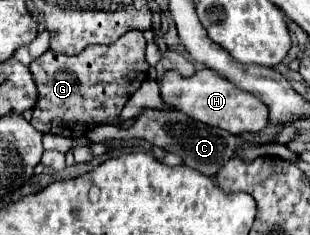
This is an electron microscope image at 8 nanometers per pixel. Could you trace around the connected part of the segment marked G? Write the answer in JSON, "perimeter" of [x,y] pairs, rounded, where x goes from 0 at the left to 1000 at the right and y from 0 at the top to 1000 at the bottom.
{"perimeter":[[[413,132],[361,191],[297,191],[232,243],[155,209],[97,268],[97,311],[123,370],[123,430],[97,523],[129,566],[226,591],[271,583],[310,532],[387,532],[394,455],[477,328],[484,277],[465,226],[471,166],[458,132]]]}

